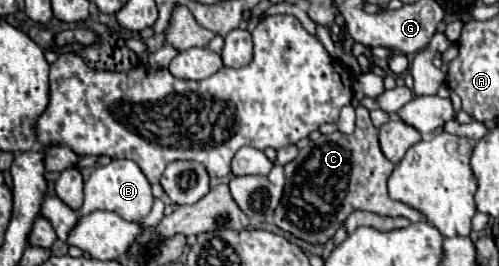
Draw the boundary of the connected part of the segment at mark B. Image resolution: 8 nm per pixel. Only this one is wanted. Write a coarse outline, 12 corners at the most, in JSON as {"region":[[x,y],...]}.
{"region":[[111,160],[85,182],[79,214],[151,212],[147,176],[133,160]]}

